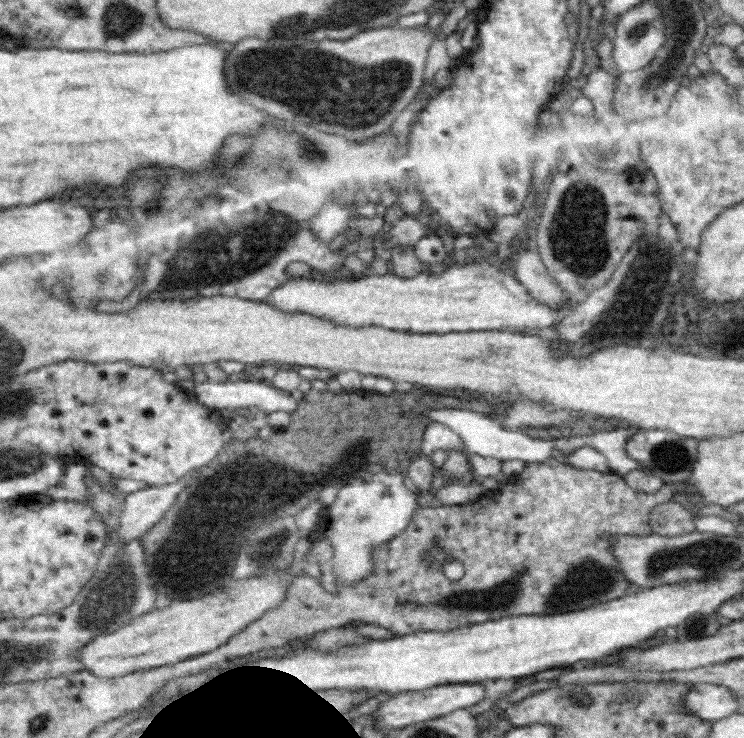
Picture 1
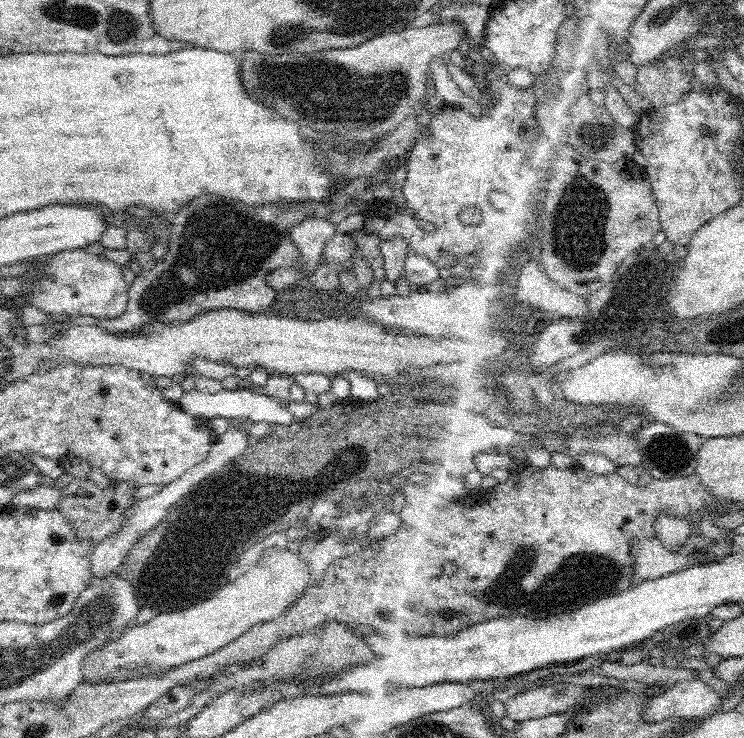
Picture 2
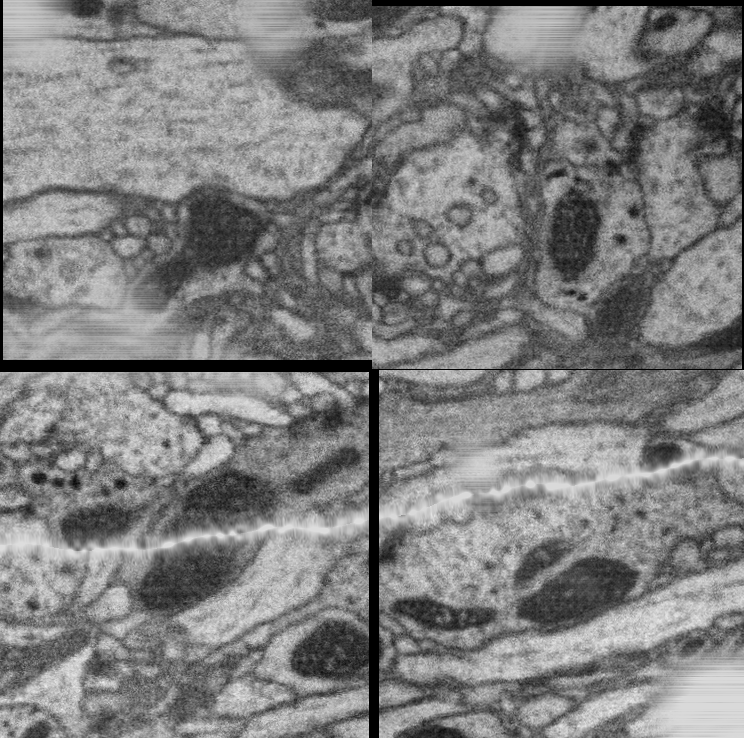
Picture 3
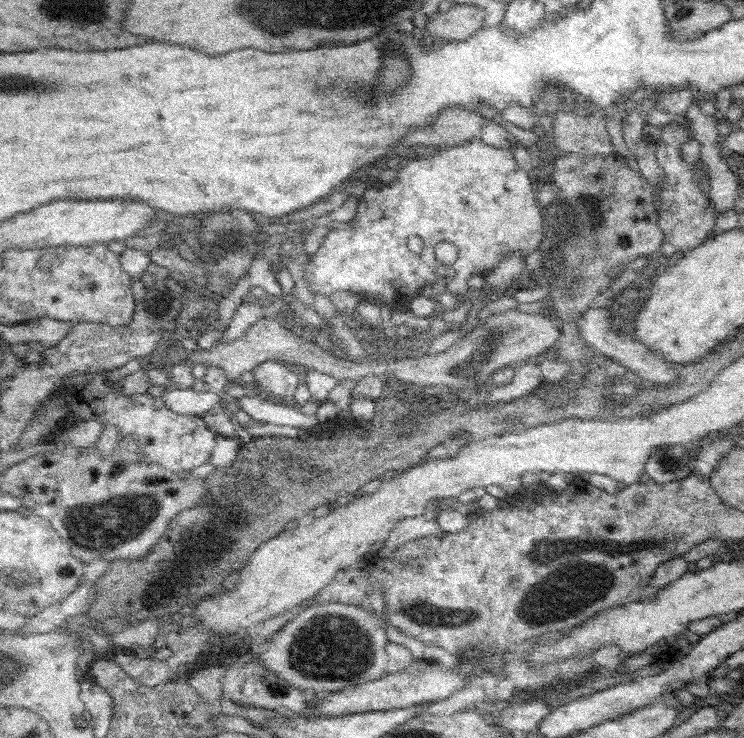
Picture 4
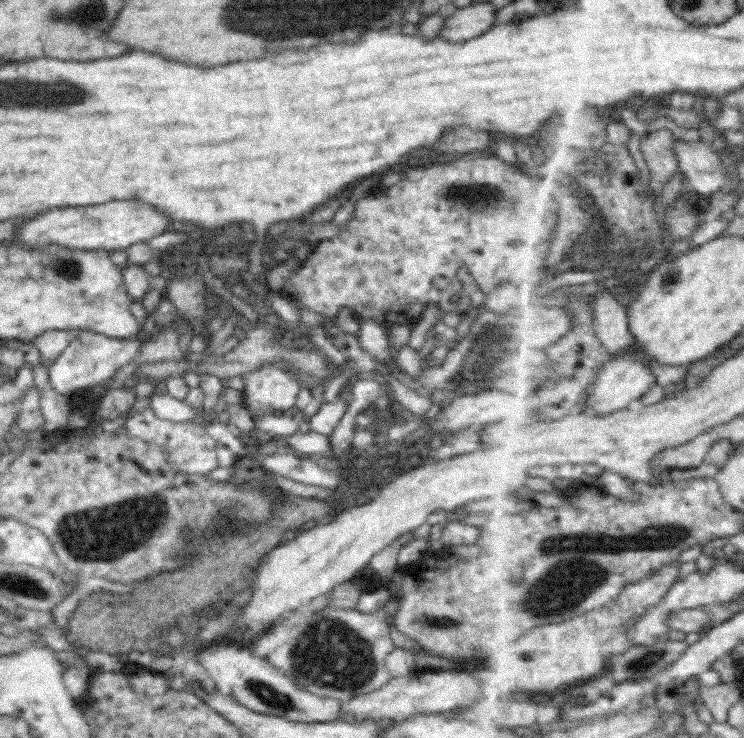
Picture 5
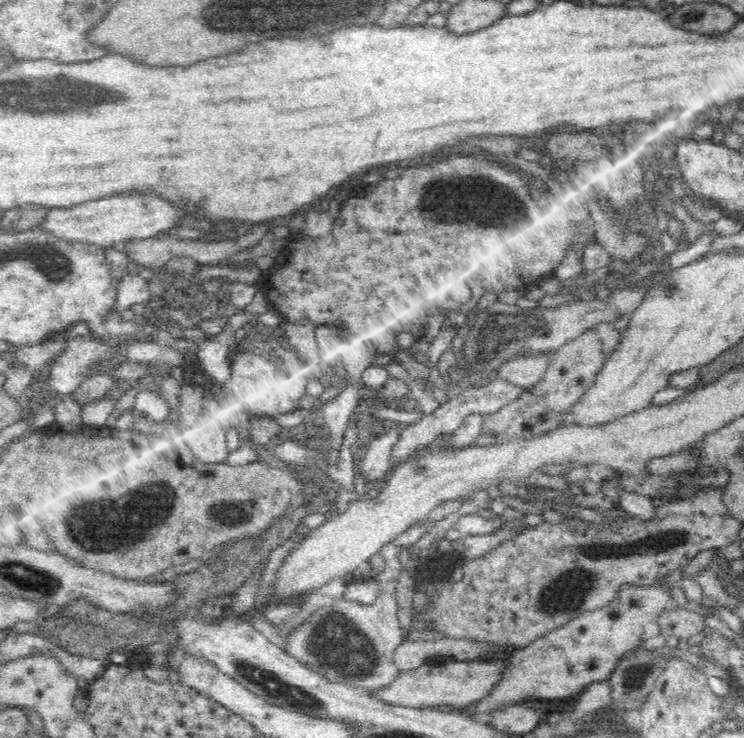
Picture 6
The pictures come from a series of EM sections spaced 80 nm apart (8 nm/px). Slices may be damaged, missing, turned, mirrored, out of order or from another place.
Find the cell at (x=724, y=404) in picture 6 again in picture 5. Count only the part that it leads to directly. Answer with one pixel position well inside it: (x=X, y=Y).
(x=315, y=563)

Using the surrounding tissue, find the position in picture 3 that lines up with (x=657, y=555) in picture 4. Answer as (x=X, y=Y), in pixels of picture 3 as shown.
(x=670, y=555)

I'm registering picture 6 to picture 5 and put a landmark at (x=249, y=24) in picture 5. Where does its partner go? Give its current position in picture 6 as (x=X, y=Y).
(x=243, y=21)

